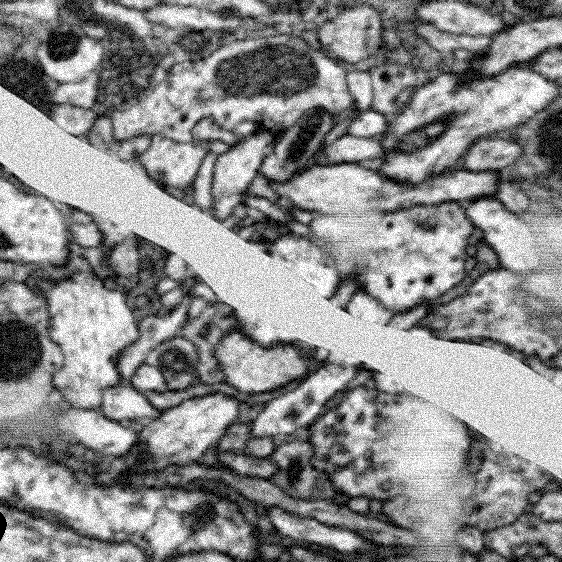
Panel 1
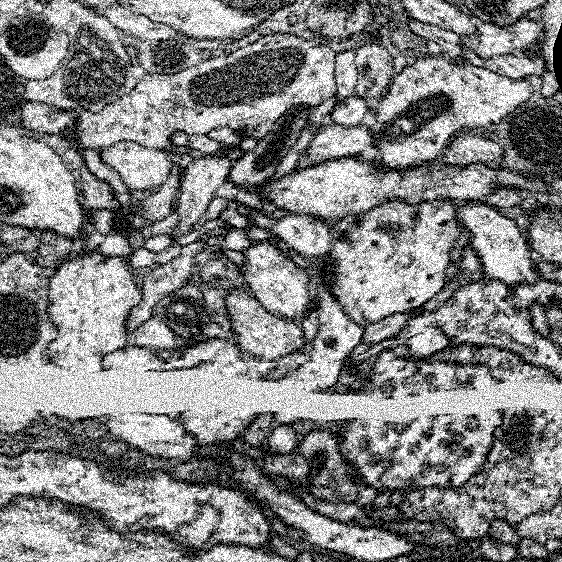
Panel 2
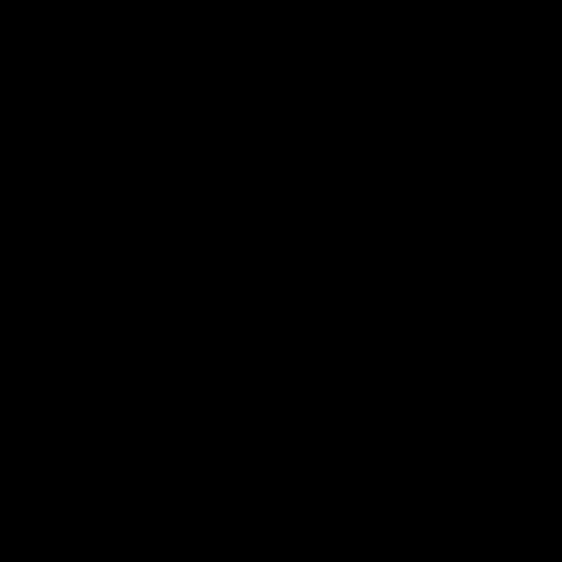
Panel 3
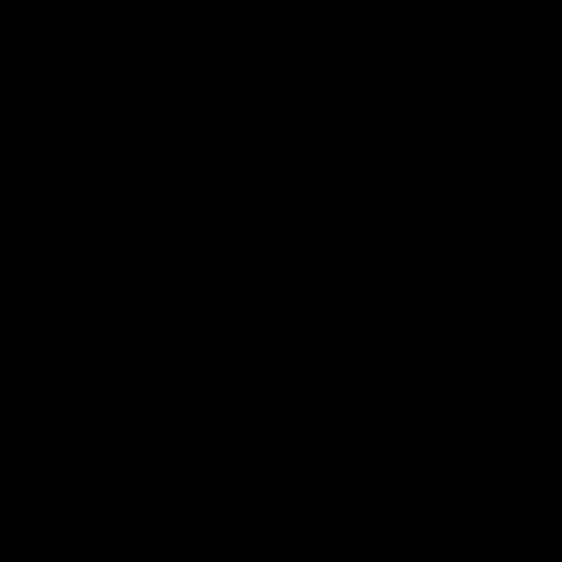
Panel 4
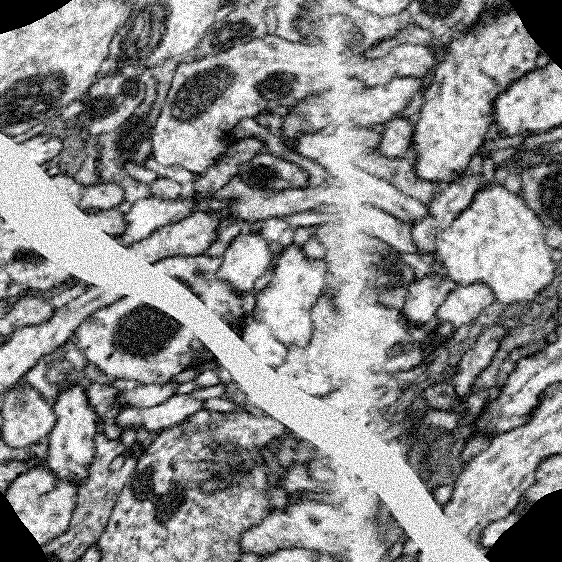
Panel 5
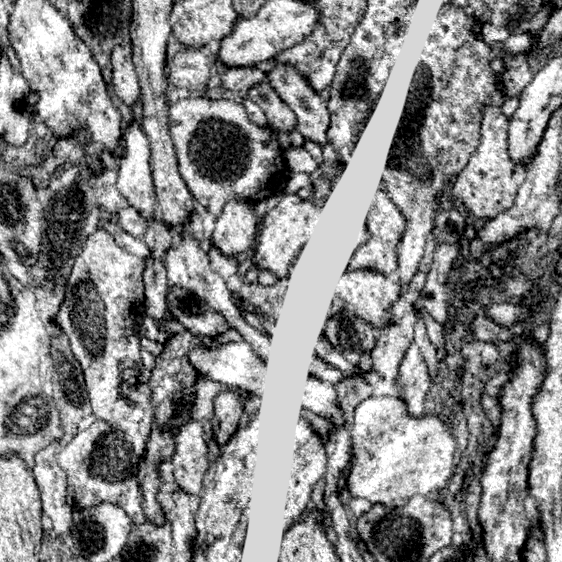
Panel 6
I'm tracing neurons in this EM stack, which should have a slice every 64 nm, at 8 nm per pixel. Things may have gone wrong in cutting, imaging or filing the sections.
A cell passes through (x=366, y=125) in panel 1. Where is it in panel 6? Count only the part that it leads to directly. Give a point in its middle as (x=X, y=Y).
(x=133, y=223)

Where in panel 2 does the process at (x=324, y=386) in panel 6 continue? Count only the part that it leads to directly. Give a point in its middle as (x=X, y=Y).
(x=207, y=173)

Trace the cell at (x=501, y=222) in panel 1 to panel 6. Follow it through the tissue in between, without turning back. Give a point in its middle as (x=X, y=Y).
(x=283, y=22)

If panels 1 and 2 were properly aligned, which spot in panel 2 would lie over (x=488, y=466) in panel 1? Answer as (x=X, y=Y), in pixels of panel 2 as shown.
(x=526, y=447)

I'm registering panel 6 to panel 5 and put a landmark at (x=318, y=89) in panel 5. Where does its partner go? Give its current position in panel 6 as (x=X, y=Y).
(x=155, y=403)

